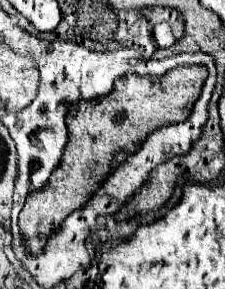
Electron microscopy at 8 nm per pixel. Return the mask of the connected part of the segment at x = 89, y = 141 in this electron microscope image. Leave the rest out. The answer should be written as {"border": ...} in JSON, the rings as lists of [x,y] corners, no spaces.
{"border":[[[205,65],[175,67],[163,77],[125,75],[115,81],[115,89],[109,95],[75,103],[67,119],[69,141],[61,165],[49,177],[45,189],[29,195],[19,213],[25,253],[41,255],[49,235],[61,227],[63,219],[69,217],[69,213],[83,209],[95,191],[101,189],[109,173],[129,155],[137,153],[137,147],[145,143],[151,131],[185,121],[193,111],[193,103],[197,103],[201,95],[205,79]]]}

